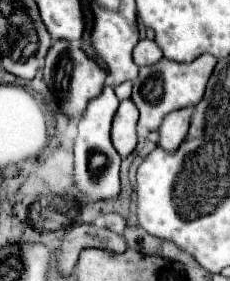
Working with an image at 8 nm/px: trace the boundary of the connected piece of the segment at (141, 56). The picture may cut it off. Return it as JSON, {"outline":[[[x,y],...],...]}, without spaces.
{"outline":[[[151,39],[139,41],[139,43],[135,45],[135,49],[133,49],[133,61],[135,61],[139,67],[157,63],[161,57],[163,57],[163,53],[159,51],[159,47],[157,47]]]}

